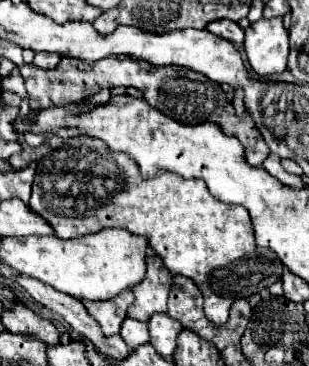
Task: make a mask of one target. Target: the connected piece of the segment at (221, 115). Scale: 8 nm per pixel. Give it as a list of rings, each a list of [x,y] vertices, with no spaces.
[[[105,57],[101,59],[101,87],[137,87],[143,93],[143,99],[159,109],[163,115],[167,115],[167,109],[171,111],[171,119],[193,125],[193,123],[203,123],[203,121],[215,121],[227,135],[235,135],[243,141],[247,141],[247,161],[251,165],[261,165],[267,155],[269,147],[255,129],[253,121],[243,123],[245,119],[239,119],[235,115],[233,105],[227,101],[225,93],[215,81],[209,81],[205,77],[193,75],[191,69],[187,67],[157,67],[151,63],[145,63],[143,59],[133,59],[133,57]]]

